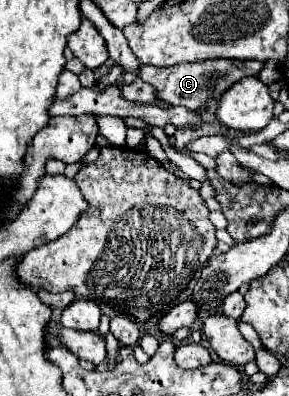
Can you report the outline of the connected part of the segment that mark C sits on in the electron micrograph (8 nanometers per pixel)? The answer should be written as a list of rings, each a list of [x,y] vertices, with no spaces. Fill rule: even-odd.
[[[205,60],[205,62],[193,62],[193,64],[177,64],[177,66],[139,66],[139,78],[155,86],[157,96],[161,102],[169,106],[185,106],[189,110],[197,110],[201,102],[209,94],[223,94],[229,90],[235,82],[239,82],[245,76],[257,76],[263,68],[263,62],[237,62],[237,60]]]

